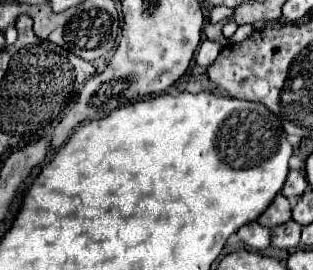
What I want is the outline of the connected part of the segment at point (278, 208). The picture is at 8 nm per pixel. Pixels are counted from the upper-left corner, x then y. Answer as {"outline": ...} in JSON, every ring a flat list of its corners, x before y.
{"outline":[[279,193,273,199,273,203,265,209,265,213,257,219,257,223,265,225,265,227,277,227,277,225,283,225,289,219,291,219,291,203,289,203,287,197,283,197]]}

